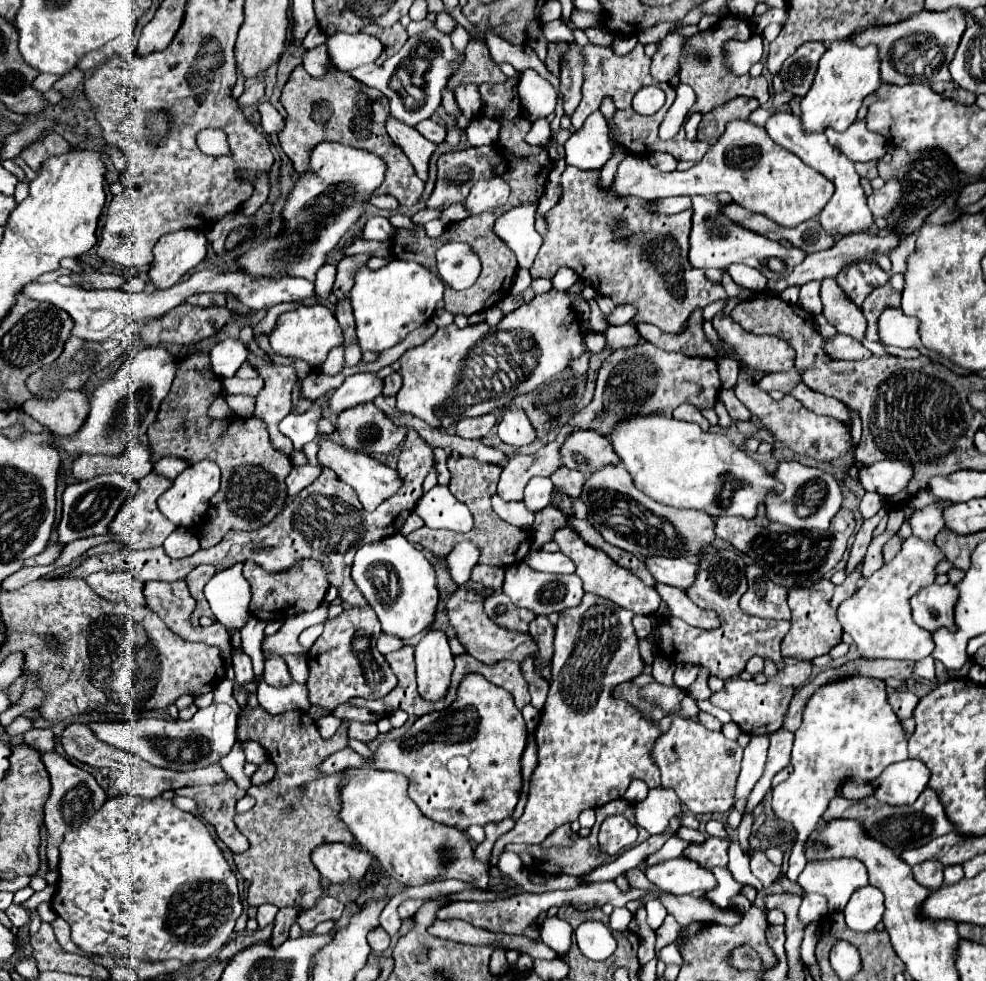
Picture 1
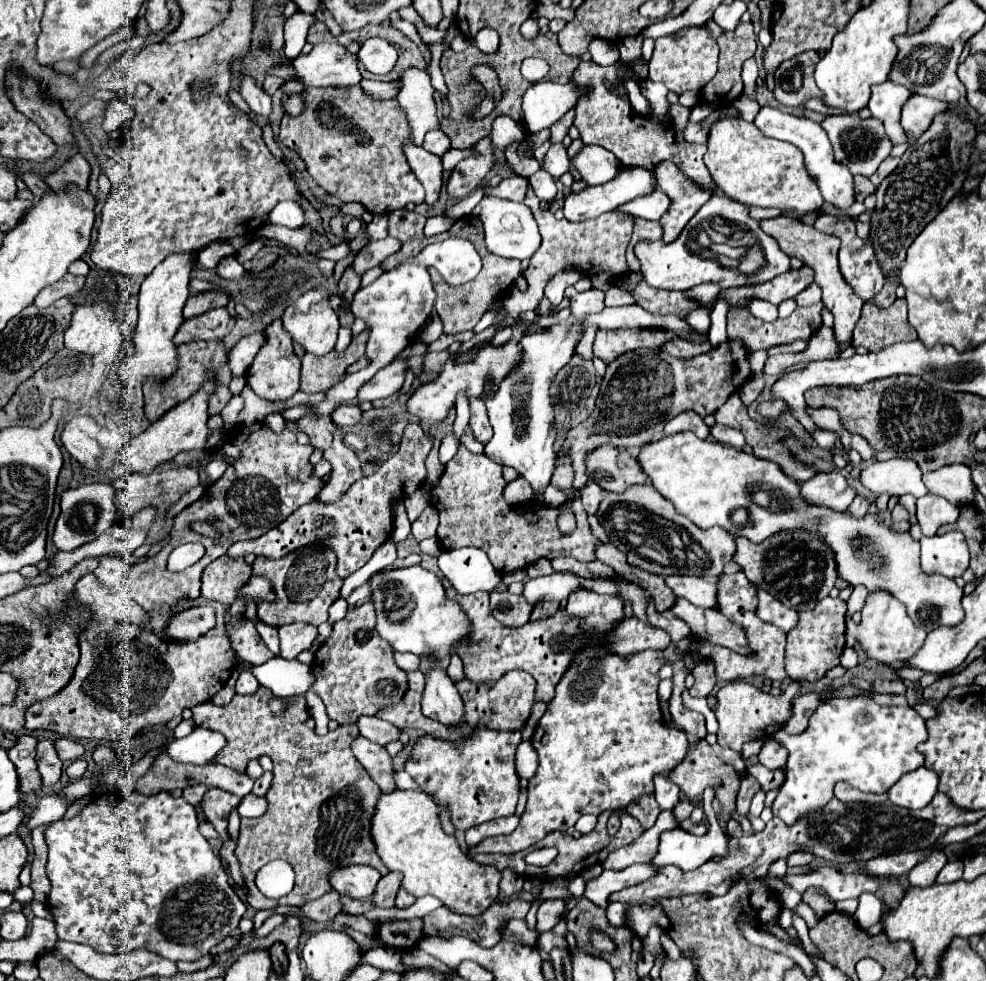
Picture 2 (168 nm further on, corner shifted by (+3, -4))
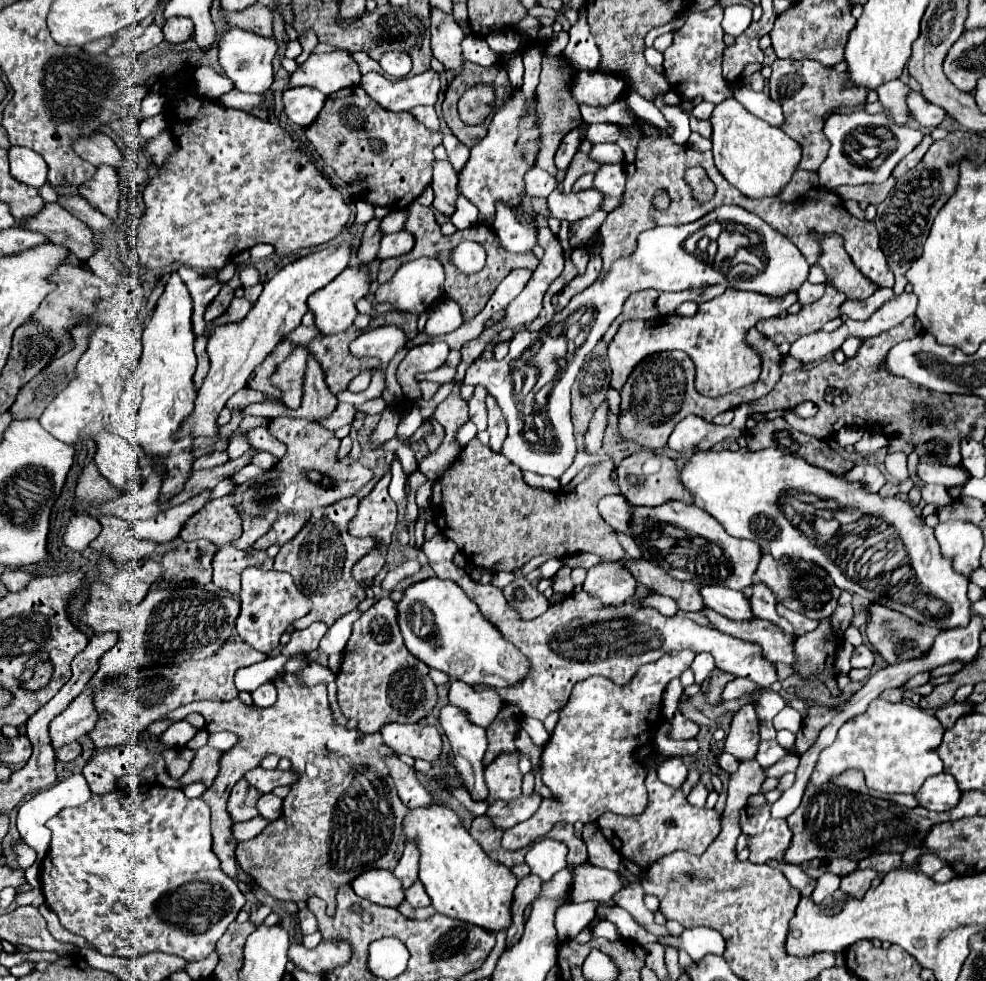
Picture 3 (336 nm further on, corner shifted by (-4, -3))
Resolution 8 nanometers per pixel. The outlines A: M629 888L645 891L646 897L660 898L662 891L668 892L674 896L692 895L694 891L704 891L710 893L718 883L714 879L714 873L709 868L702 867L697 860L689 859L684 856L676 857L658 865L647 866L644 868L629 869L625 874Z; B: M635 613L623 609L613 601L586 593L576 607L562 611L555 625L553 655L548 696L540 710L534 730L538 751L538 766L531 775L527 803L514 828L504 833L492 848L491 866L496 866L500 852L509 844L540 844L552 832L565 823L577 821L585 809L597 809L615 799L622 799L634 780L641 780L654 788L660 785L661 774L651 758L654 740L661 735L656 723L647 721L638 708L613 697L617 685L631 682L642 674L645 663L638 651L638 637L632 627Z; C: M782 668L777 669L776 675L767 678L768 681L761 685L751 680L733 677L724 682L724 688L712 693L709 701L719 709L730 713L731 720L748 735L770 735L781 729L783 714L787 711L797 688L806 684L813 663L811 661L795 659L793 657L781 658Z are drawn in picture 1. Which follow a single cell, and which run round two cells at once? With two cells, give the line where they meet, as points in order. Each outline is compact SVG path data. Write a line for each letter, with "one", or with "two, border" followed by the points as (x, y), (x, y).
A: two, border (644, 868), (645, 876), (662, 890)
B: one
C: one

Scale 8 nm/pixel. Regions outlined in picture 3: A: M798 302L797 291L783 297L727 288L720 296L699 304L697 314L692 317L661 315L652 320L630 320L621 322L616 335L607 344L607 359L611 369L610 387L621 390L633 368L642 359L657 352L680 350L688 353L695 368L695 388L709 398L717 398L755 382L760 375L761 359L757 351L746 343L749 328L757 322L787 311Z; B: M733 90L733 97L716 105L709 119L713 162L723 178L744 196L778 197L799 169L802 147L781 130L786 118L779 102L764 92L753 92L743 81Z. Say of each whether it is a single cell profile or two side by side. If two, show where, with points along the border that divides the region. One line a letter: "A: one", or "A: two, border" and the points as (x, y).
A: one
B: two, border (733, 97), (751, 113), (780, 128)

